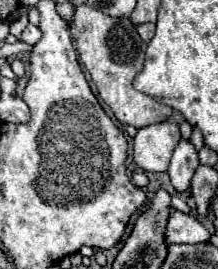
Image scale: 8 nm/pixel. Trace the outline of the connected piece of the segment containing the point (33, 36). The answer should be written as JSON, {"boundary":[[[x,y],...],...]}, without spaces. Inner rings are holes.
{"boundary":[[[28,24],[28,26],[24,28],[22,36],[20,36],[20,40],[26,42],[26,44],[30,44],[30,46],[34,46],[40,38],[42,38],[42,32],[40,32],[40,28],[34,26],[34,24]]]}

